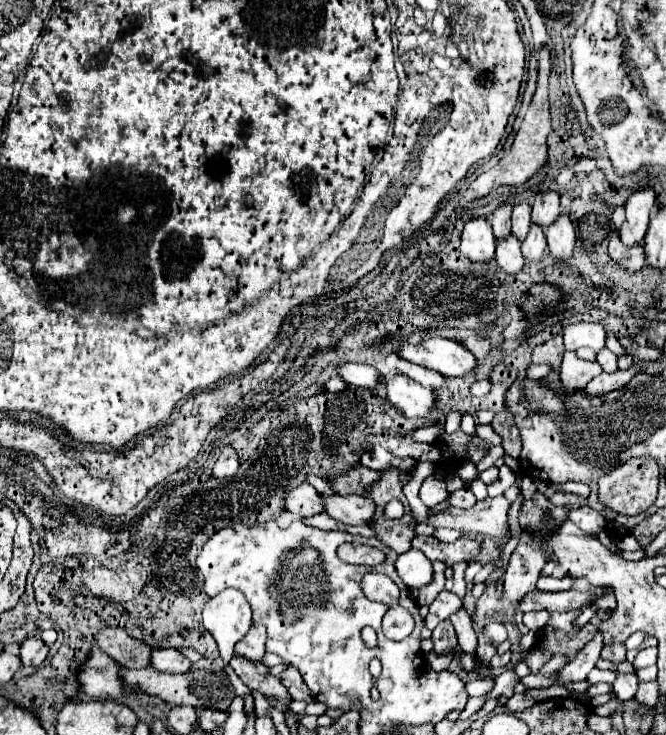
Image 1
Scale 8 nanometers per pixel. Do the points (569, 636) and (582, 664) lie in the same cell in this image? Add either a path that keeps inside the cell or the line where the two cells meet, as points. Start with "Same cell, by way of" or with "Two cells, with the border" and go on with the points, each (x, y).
Two cells, with the border (571, 659), (574, 659), (578, 655), (578, 652), (588, 642), (590, 642), (590, 640), (593, 640), (593, 637), (596, 635), (597, 629)

